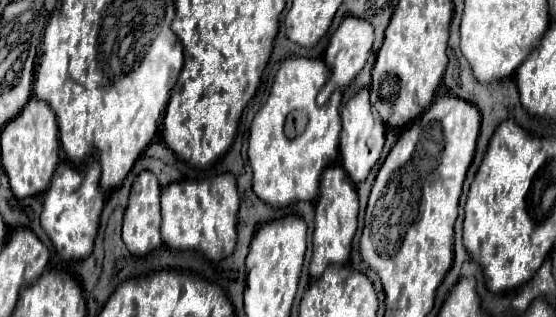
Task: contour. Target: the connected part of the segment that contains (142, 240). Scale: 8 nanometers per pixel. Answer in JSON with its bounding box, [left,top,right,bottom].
[123,170,161,256]

